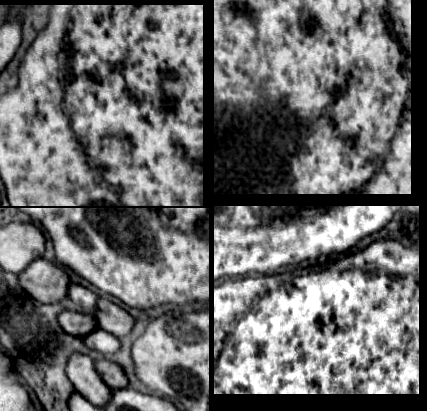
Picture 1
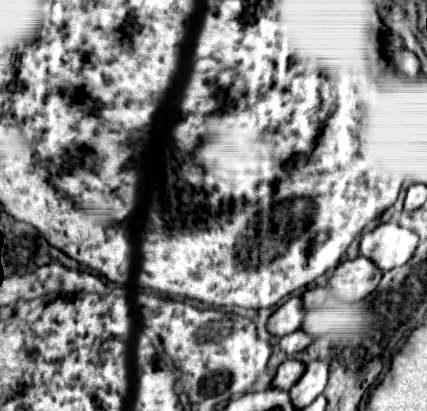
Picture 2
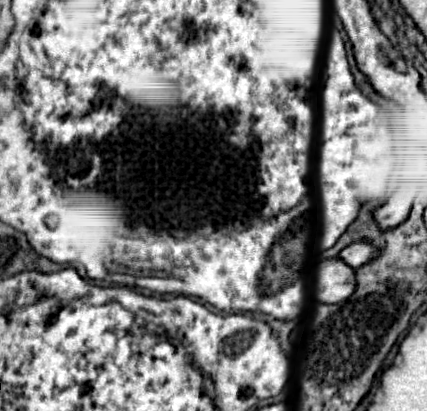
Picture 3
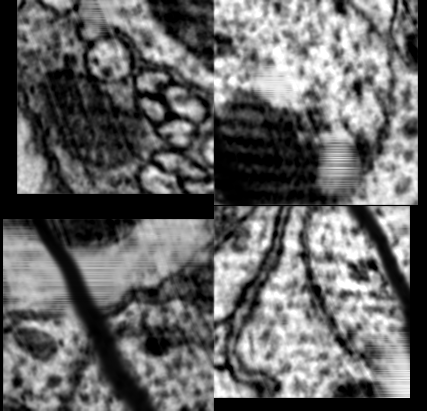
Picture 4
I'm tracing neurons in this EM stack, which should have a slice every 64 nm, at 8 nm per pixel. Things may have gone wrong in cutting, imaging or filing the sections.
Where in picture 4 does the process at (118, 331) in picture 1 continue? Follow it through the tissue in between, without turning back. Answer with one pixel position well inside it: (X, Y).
(180, 103)

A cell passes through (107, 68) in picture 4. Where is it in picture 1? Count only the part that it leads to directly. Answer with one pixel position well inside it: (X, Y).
(45, 283)

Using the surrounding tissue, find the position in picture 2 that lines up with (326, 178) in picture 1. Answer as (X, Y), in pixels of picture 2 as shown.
(109, 193)

